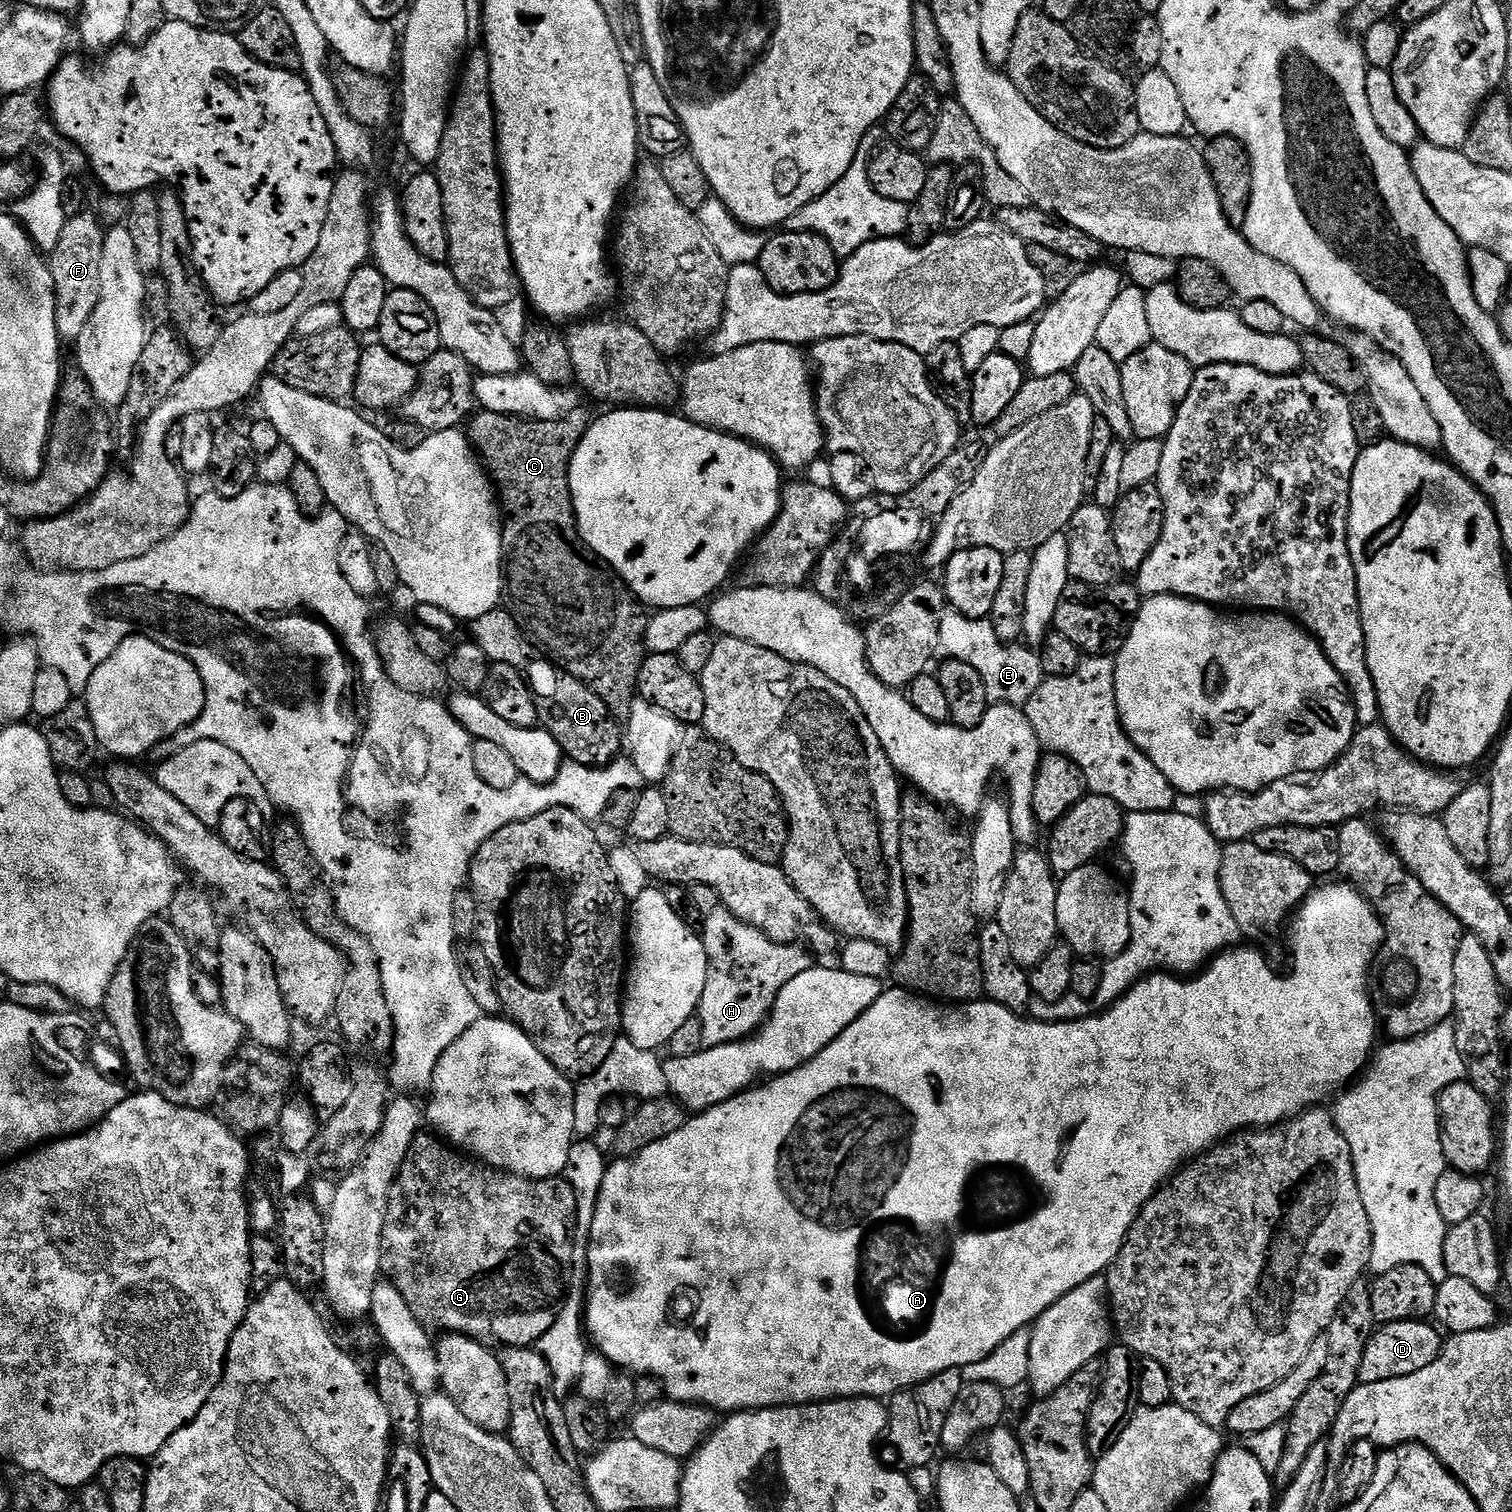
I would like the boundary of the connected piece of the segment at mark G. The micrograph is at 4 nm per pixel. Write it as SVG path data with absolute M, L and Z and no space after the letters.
M421 1134L410 1146L408 1157L396 1175L396 1183L388 1199L388 1213L382 1230L382 1272L406 1298L406 1306L414 1310L414 1318L432 1334L469 1336L485 1346L500 1348L530 1348L539 1345L540 1339L558 1322L559 1315L568 1305L571 1295L586 1292L588 1279L588 1249L590 1247L590 1220L580 1209L582 1197L568 1178L528 1180L513 1172L501 1172L487 1164L469 1158L463 1151L445 1142L439 1135Z

